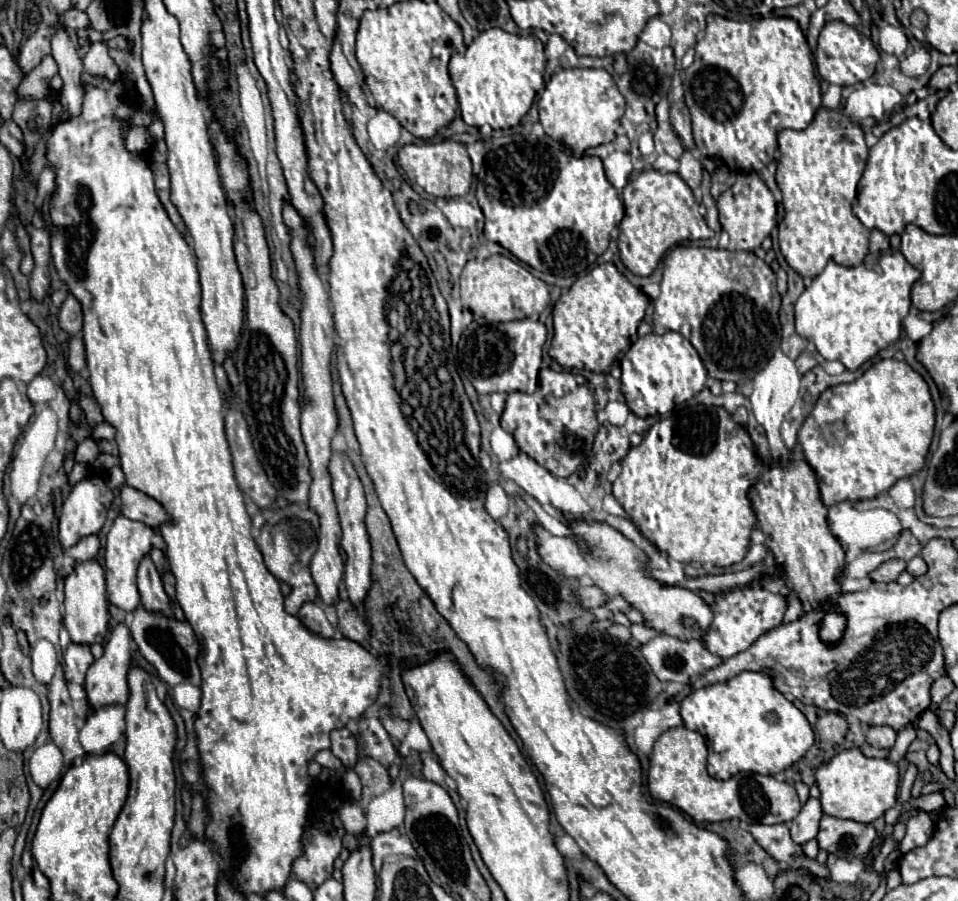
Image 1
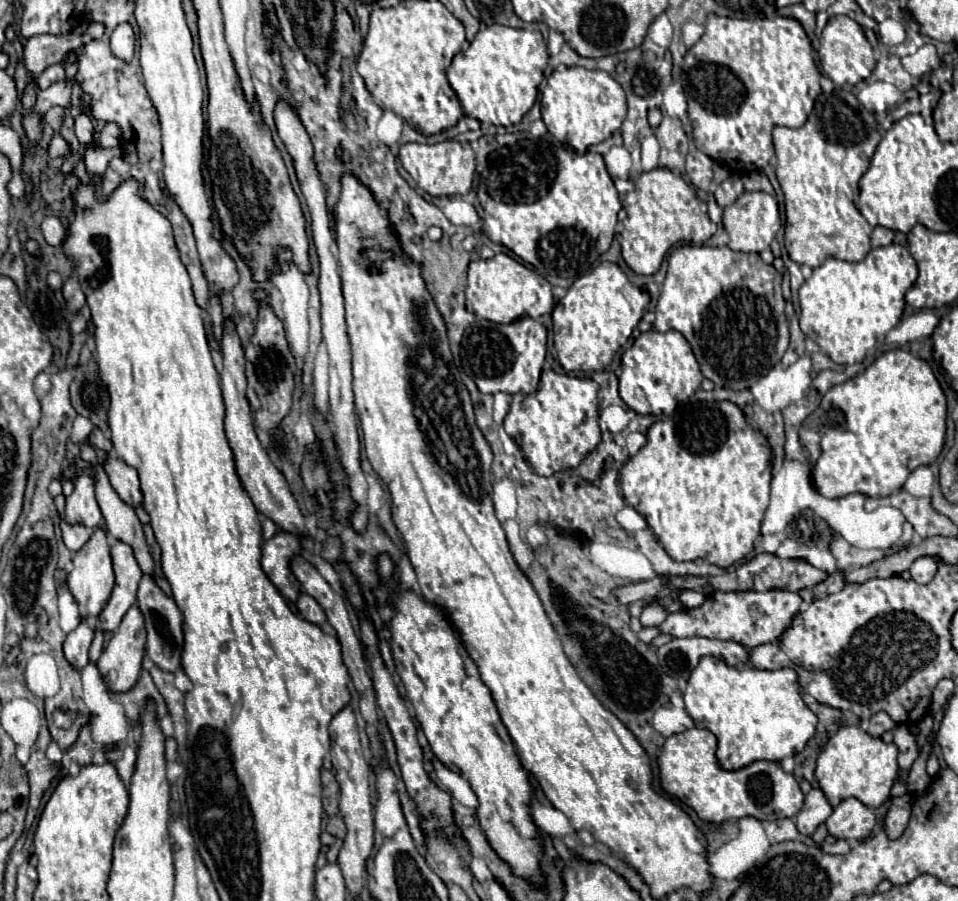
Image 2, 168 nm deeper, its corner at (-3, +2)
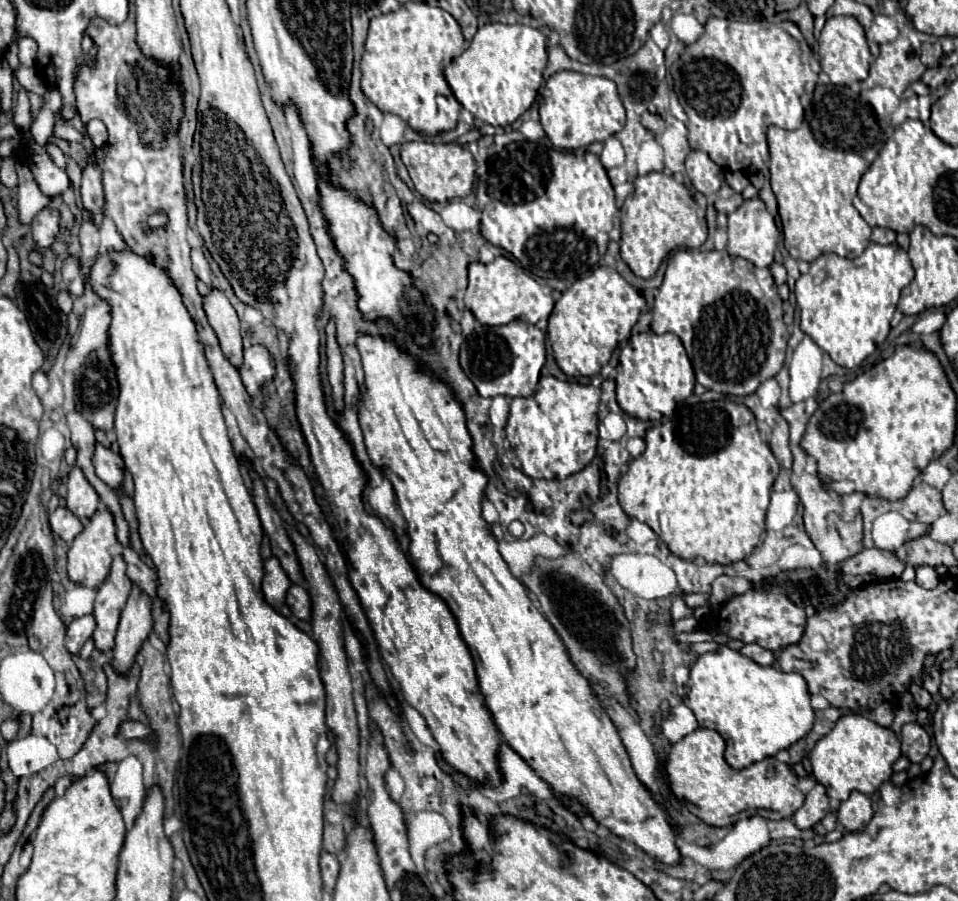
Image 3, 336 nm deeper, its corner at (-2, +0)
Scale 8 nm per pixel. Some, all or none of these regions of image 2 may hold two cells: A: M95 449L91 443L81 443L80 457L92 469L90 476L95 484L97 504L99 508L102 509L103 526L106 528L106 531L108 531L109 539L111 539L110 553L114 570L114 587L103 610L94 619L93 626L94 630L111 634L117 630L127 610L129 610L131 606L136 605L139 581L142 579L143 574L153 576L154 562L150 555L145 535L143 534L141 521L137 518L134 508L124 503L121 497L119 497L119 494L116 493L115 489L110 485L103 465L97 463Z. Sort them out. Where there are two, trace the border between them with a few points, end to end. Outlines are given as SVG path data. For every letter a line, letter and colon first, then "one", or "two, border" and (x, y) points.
A: two, border (111, 541), (121, 540), (128, 544), (138, 567), (144, 573)

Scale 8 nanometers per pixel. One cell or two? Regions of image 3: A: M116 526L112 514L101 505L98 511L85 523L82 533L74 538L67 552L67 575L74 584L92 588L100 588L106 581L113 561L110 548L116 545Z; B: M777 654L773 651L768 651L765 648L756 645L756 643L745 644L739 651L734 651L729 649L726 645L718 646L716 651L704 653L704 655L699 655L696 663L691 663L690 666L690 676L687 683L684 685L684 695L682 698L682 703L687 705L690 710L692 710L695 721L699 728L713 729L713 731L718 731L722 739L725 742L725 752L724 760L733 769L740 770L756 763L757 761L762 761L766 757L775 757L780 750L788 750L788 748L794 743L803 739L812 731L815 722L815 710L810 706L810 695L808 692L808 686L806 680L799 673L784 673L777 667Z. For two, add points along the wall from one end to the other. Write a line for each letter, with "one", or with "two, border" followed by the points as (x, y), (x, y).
A: one
B: two, border (739, 651), (763, 666), (776, 666)

